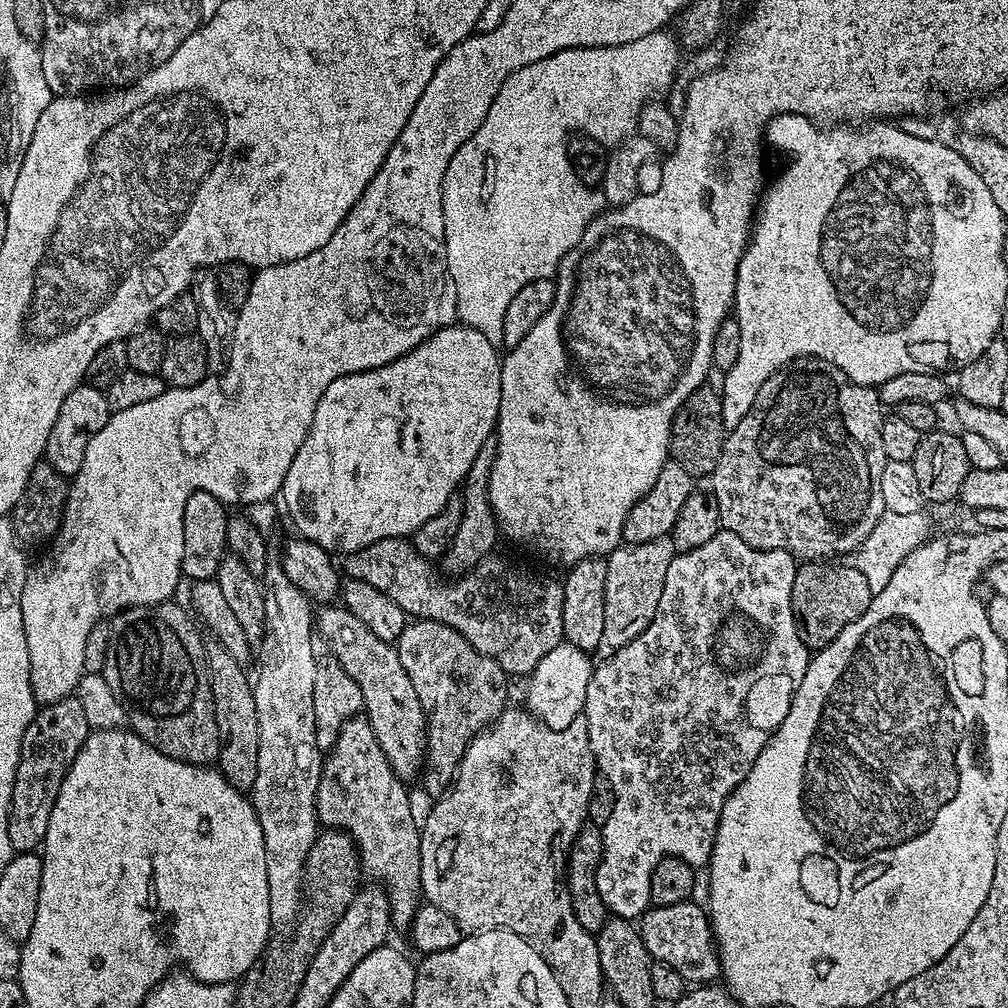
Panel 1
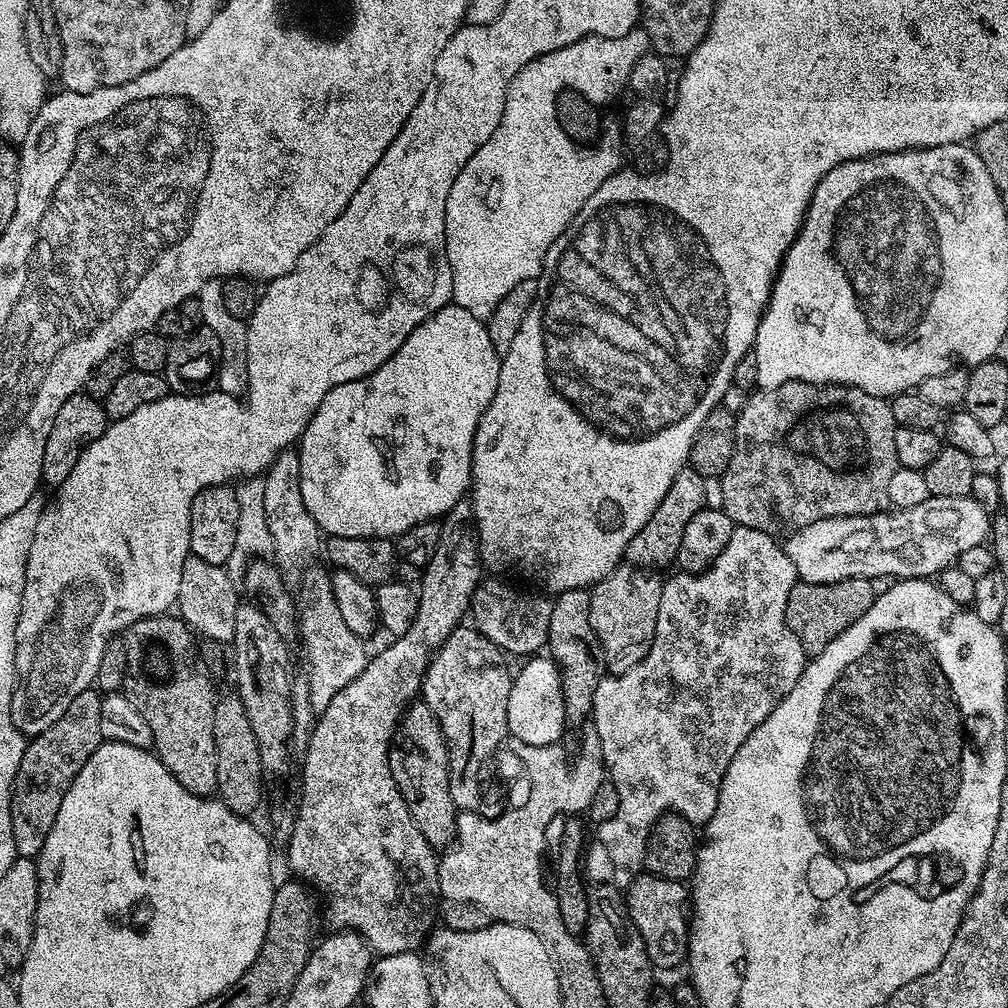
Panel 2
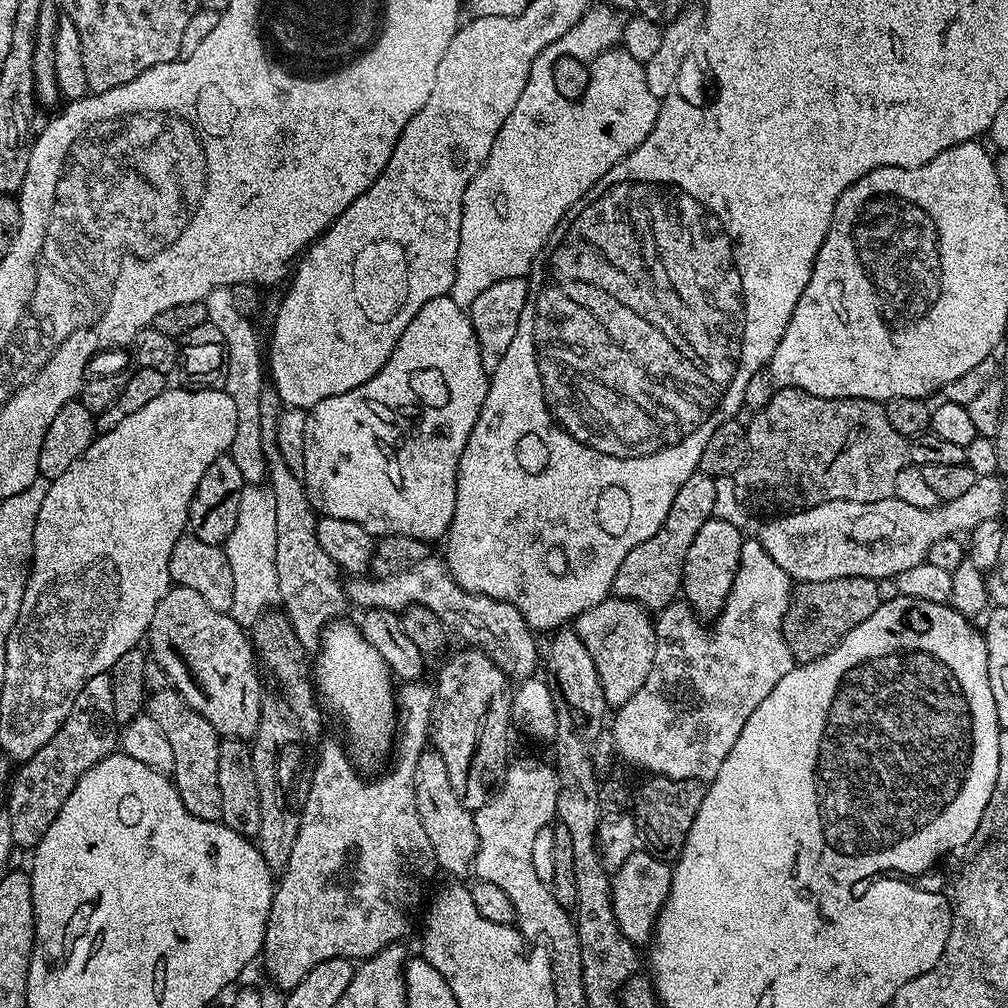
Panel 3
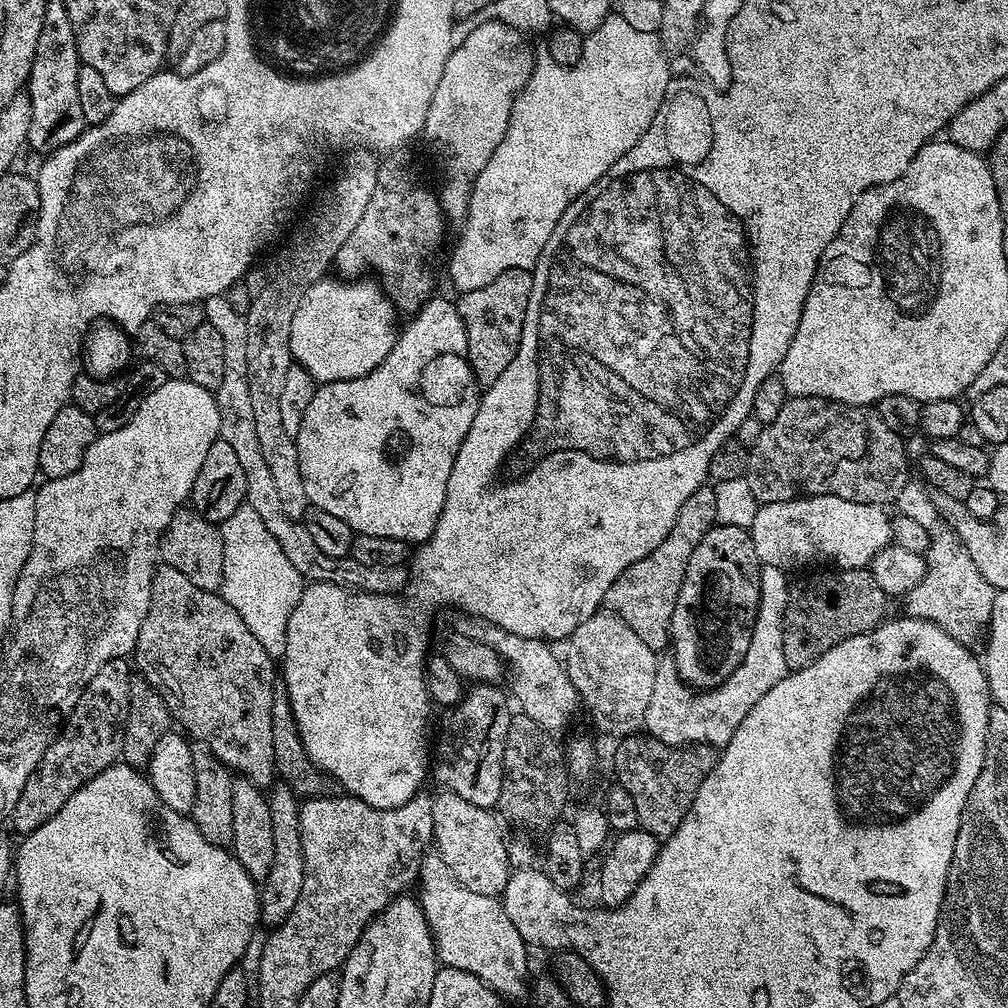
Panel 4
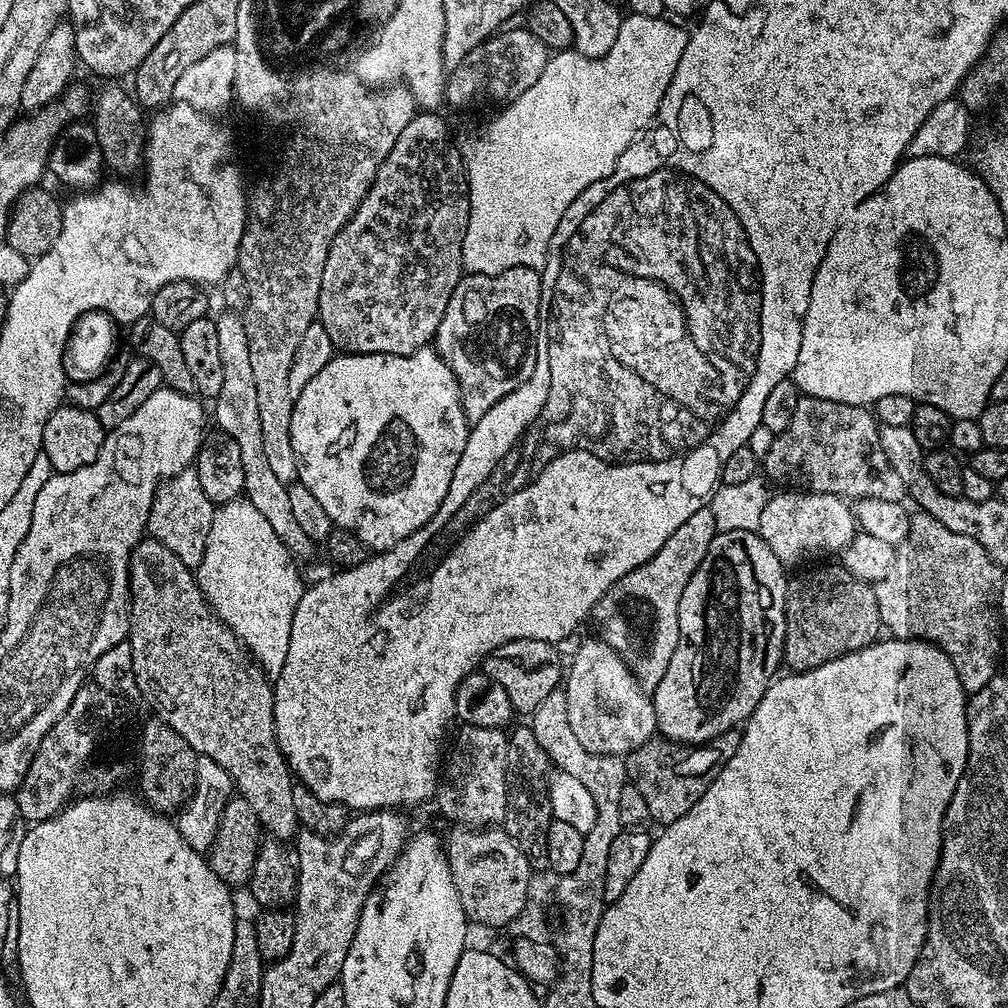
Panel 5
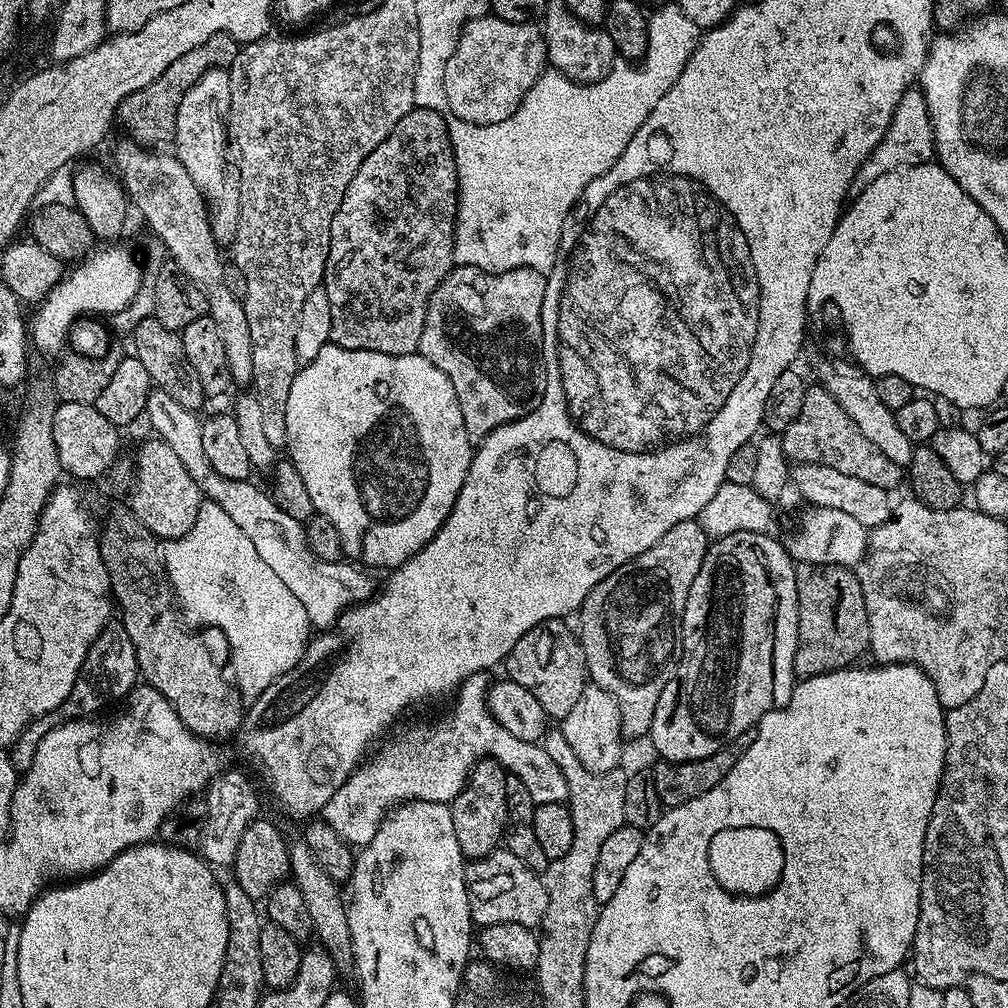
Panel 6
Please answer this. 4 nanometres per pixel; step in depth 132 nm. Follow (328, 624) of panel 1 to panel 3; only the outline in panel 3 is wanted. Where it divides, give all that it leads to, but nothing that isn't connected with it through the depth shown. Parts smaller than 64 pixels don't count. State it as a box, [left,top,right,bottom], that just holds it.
[414,750,478,878]

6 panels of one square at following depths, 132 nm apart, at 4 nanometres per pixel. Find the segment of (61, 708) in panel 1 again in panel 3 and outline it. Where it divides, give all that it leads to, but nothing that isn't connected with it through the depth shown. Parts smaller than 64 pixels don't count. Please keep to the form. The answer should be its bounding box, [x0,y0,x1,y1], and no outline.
[6,672,118,849]

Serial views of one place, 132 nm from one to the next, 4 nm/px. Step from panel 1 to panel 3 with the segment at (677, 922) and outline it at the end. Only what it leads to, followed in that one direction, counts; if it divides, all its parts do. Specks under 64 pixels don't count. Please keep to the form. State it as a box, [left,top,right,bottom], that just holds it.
[611,850,673,945]

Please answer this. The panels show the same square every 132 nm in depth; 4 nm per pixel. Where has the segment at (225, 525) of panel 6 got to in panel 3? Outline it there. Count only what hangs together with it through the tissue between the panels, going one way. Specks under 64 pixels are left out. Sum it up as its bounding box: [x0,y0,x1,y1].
[222,484,279,626]

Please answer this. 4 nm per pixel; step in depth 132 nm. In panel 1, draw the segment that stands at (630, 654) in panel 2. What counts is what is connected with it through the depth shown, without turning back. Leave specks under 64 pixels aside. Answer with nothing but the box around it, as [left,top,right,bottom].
[604,535,677,650]

